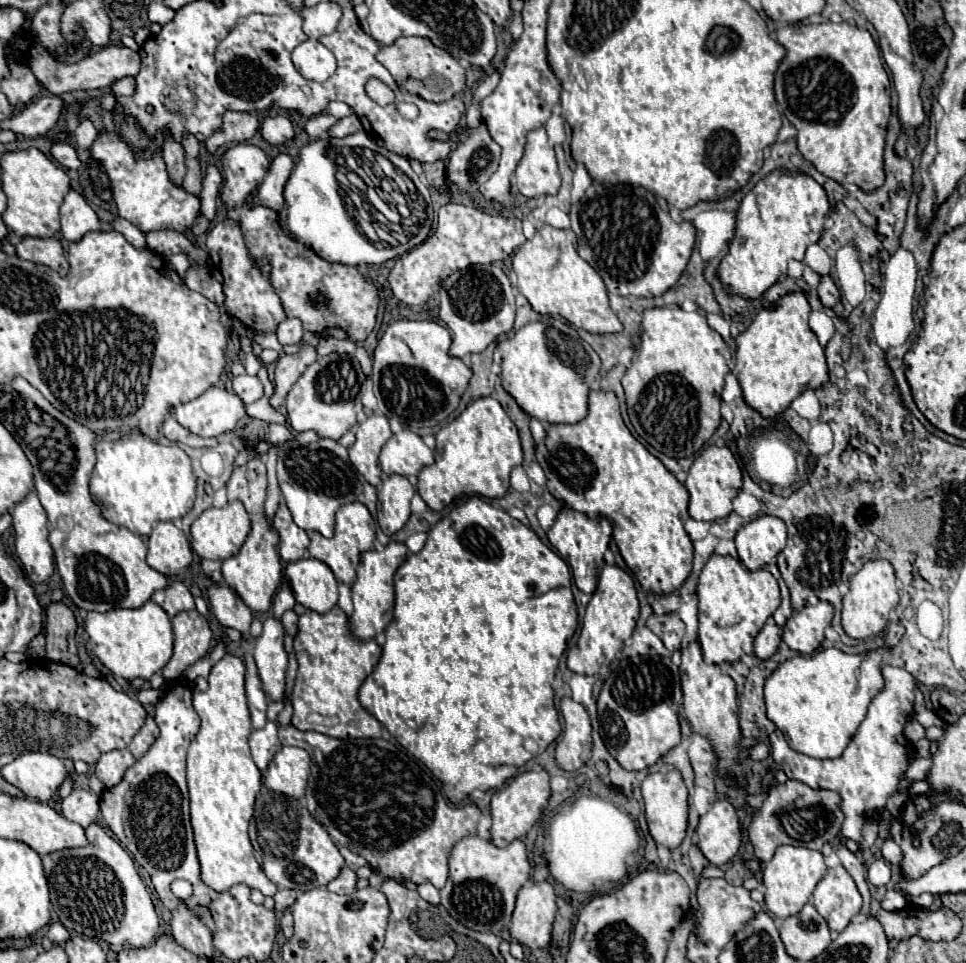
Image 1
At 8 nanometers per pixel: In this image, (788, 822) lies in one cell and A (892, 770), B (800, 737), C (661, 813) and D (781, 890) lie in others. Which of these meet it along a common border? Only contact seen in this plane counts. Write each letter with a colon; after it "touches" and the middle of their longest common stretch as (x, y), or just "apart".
A: touches (826, 789)
B: apart
C: apart
D: touches (793, 846)

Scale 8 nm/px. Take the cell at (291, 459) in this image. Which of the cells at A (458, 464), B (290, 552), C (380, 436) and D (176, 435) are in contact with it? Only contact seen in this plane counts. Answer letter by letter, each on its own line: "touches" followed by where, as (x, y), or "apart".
A: apart
B: touches (292, 517)
C: touches (354, 466)
D: apart

